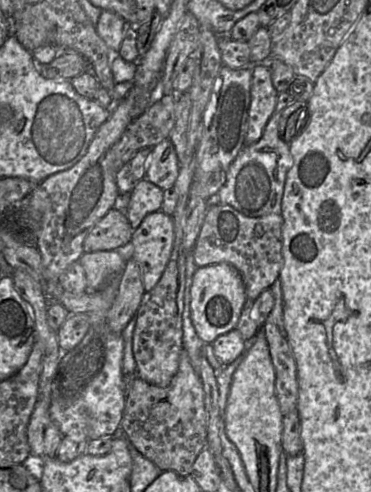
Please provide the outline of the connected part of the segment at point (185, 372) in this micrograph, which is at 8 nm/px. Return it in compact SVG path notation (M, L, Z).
M184 349L177 373L167 387L149 384L138 376L127 378L121 431L162 472L172 470L182 476L191 473L195 459L207 446L207 412L201 379Z

